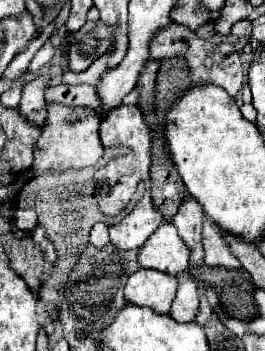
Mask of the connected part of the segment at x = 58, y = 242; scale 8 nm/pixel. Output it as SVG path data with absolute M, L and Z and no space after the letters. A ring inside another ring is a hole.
M88 166L80 170L48 170L40 176L30 178L16 196L16 208L34 208L38 212L38 224L46 230L46 236L58 252L58 262L52 268L46 282L40 286L40 298L56 302L58 290L66 284L72 264L80 258L82 250L88 246L88 232L96 222L108 222L108 216L100 212L96 200L96 180L94 174L100 168Z

